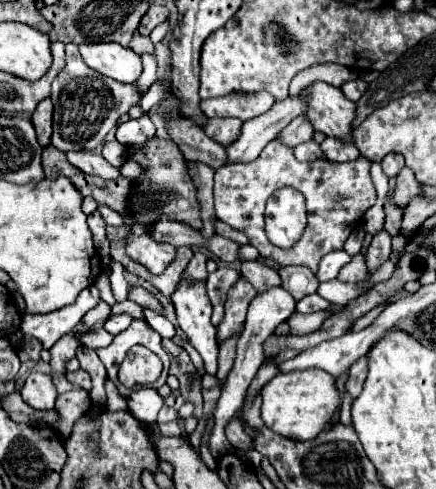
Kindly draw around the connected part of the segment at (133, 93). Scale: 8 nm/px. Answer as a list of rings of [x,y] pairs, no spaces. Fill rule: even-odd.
[[[69,43],[65,51],[67,65],[55,77],[51,87],[51,101],[55,109],[51,145],[61,151],[93,151],[105,141],[105,135],[117,127],[117,119],[137,105],[141,97],[135,85],[113,81],[111,77],[105,77],[87,67],[75,43]]]

